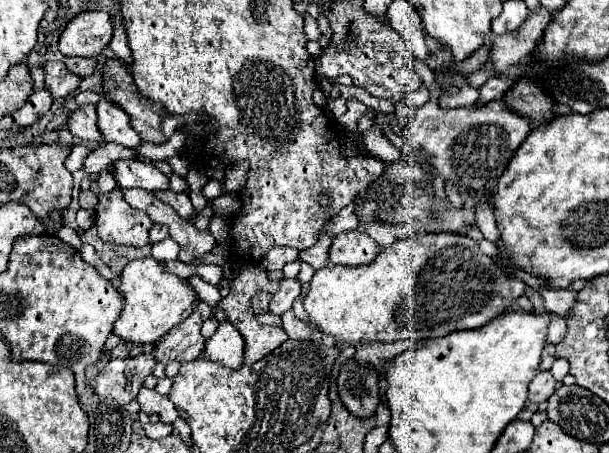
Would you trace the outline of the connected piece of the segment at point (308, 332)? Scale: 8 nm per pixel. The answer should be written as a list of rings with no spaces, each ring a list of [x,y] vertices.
[[[292,310],[282,314],[282,328],[290,340],[322,340],[322,336],[324,336],[318,328],[298,320]]]

